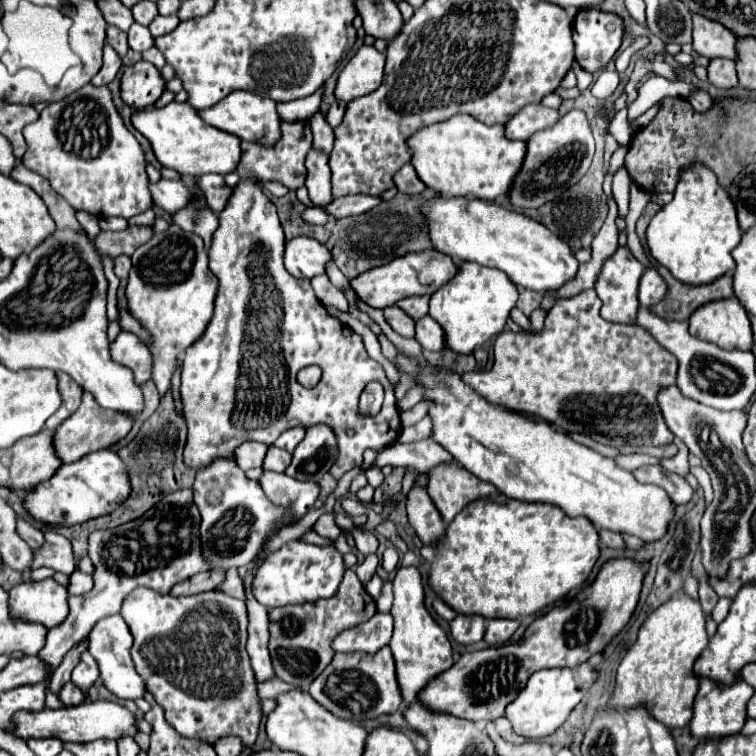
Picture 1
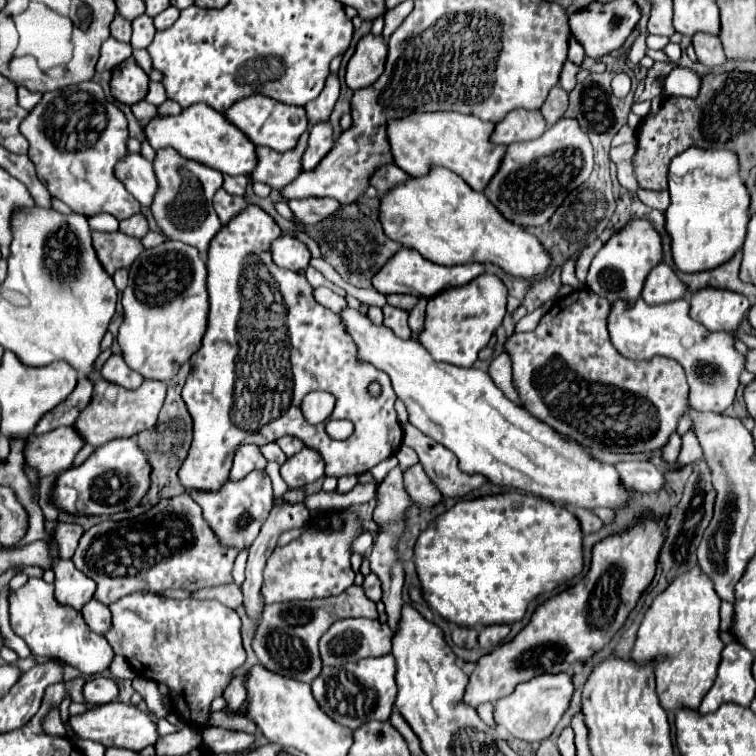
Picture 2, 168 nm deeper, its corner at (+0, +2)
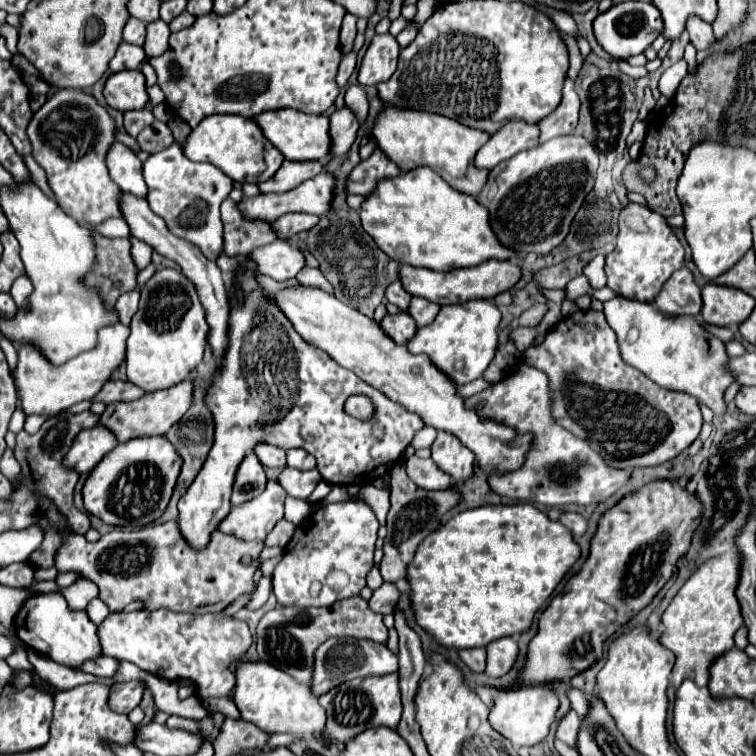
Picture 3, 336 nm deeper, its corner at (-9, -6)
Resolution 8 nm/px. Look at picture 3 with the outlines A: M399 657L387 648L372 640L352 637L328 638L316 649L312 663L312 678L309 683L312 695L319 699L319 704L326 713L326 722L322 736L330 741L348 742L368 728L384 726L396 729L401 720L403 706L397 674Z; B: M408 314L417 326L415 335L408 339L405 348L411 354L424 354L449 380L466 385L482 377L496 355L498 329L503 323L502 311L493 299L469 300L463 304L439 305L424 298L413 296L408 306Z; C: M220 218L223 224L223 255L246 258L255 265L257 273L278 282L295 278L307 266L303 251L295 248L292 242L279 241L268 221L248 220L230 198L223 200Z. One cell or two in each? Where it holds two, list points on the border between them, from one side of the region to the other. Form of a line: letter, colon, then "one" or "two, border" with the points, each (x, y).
A: two, border (396, 672), (354, 677), (325, 691), (319, 698)
B: two, border (441, 305), (431, 322), (417, 328)
C: two, border (278, 241), (275, 240), (263, 246), (255, 247), (246, 257)

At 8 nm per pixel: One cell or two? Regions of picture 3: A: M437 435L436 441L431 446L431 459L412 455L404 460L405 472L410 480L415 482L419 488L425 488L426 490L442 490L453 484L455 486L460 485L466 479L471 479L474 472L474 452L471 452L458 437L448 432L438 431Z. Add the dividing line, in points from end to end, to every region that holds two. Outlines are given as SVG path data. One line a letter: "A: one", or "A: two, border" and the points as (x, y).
A: two, border (431, 458), (443, 470), (454, 483)

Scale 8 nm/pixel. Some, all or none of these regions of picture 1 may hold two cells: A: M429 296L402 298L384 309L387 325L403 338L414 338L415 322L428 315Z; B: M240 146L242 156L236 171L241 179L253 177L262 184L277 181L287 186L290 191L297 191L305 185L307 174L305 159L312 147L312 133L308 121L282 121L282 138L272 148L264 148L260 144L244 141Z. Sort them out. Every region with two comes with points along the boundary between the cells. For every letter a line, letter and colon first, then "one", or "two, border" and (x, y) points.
A: two, border (394, 305), (402, 309), (415, 321)
B: one

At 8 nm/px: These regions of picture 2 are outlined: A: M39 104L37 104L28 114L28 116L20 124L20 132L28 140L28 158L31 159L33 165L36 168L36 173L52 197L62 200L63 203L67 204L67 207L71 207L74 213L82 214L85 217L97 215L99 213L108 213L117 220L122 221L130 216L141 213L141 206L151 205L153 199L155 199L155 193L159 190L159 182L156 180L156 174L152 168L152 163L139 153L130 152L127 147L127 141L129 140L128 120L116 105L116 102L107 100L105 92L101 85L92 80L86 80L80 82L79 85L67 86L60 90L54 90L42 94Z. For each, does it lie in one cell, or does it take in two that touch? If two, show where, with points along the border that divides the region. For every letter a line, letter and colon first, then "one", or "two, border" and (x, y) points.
A: two, border (129, 151), (115, 165), (114, 174), (141, 205)

